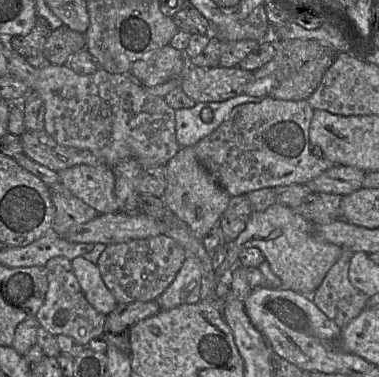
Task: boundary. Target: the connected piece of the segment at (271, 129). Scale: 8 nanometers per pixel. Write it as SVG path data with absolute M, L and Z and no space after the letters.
M266 96L260 102L248 102L235 107L227 120L197 142L193 149L198 161L231 197L263 189L306 184L334 164L317 158L310 151L309 127L314 109L308 100L288 101Z

